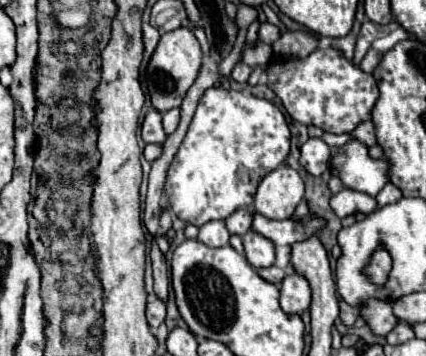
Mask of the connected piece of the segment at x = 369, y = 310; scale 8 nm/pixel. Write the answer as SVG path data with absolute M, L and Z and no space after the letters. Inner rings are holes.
M379 299L361 301L359 313L373 335L387 335L397 325L397 317L393 315L393 309L387 301L379 301Z

